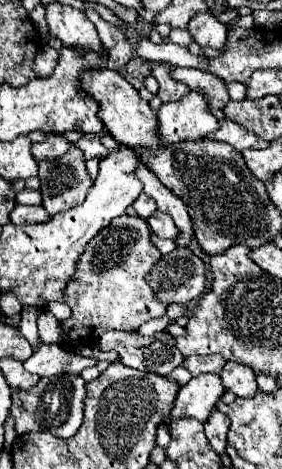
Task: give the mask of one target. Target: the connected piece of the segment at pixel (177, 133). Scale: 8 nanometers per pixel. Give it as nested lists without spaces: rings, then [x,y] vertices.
[[[198,90],[188,92],[186,96],[182,96],[176,102],[162,104],[158,110],[158,120],[160,120],[160,136],[162,136],[164,144],[204,138],[204,136],[212,134],[214,130],[218,130],[218,118],[210,112],[210,104],[206,102],[206,98],[202,98],[202,94],[198,94]]]

